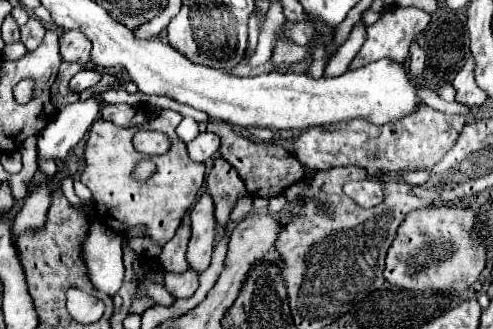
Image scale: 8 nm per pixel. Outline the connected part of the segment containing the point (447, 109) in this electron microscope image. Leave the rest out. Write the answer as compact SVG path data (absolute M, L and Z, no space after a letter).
M422 88L418 91L418 95L421 100L429 107L439 110L444 113L459 113L466 118L466 123L476 122L476 117L474 113L470 111L469 107L463 104L458 104L455 101L447 103L446 101L438 98L438 95L429 88Z

